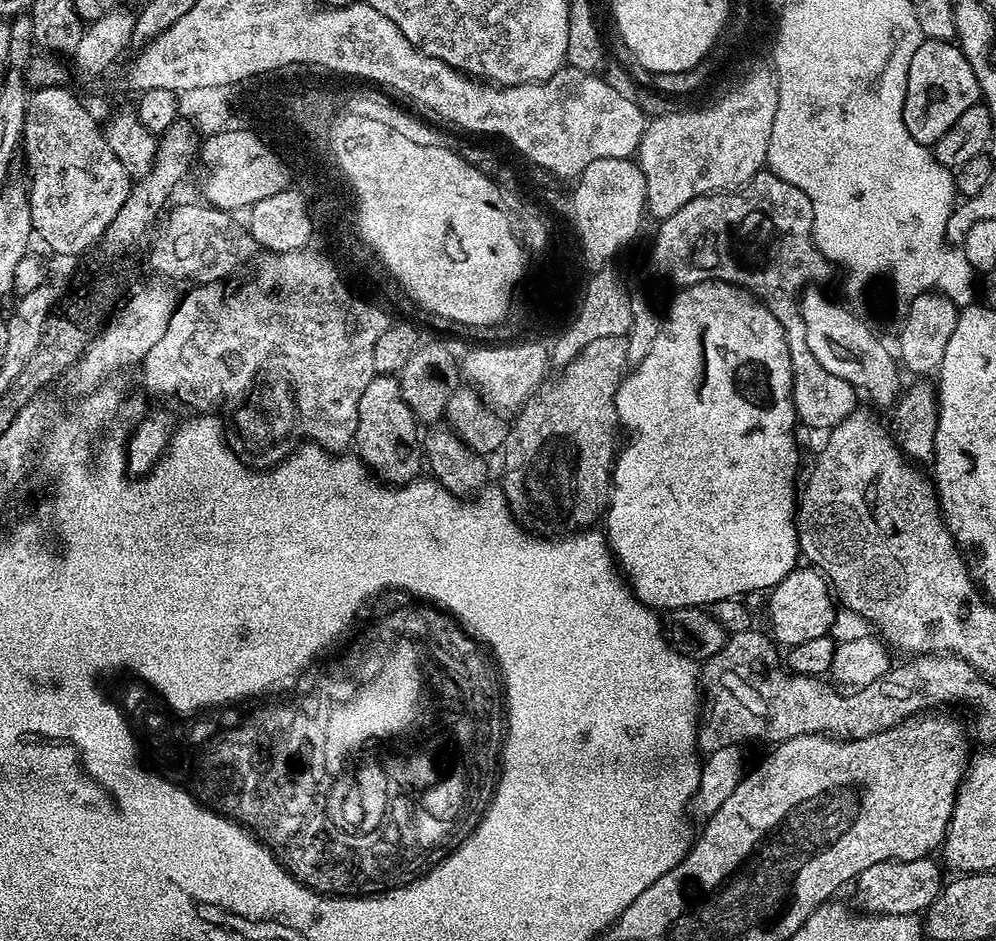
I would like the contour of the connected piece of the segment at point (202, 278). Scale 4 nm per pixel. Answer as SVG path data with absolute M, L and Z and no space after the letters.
M207 202L199 203L178 205L172 213L167 213L168 221L155 229L157 232L148 252L148 264L156 271L153 273L157 277L172 282L192 280L190 282L197 285L224 282L231 272L238 271L257 255L256 239L243 219L235 220L231 211L213 208Z

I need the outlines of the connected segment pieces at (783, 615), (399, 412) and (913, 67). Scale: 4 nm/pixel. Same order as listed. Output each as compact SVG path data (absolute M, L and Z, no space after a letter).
M797 566L771 589L767 597L766 617L772 623L771 639L777 645L791 646L798 642L810 642L810 638L827 636L833 631L831 628L836 620L835 607L837 605L829 581L811 566Z
M377 374L366 386L362 394L362 402L358 402L358 426L356 427L356 439L354 441L355 455L359 456L368 465L368 471L377 480L389 486L403 486L421 475L420 467L426 464L425 452L422 447L422 428L416 419L416 415L406 406L406 398L402 398L400 381L395 375Z
M921 39L918 50L910 58L902 106L902 118L906 130L910 130L910 138L925 146L935 146L938 138L980 99L978 78L974 78L974 70L962 50L950 40Z

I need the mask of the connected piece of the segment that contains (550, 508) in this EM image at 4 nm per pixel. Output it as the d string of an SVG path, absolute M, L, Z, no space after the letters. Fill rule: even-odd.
M623 336L598 338L598 342L590 342L590 346L574 358L574 362L562 369L557 380L549 379L537 388L515 413L516 421L508 424L508 437L504 439L502 449L502 487L508 499L508 508L521 525L544 534L576 534L591 529L596 515L605 511L612 490L612 465L618 455L616 391L629 367L627 345Z

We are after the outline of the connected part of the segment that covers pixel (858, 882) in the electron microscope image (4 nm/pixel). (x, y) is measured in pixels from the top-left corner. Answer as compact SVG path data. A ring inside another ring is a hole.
M925 858L874 862L874 866L862 870L854 881L856 900L861 904L859 907L865 913L878 916L911 916L923 913L935 902L946 884L946 877L940 873L941 865L936 865L934 861L935 859Z

